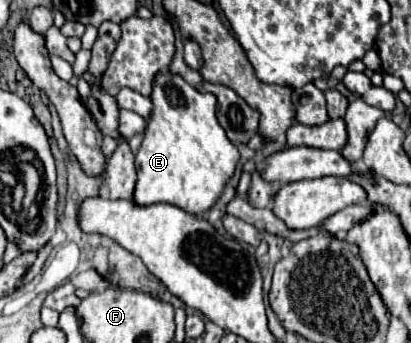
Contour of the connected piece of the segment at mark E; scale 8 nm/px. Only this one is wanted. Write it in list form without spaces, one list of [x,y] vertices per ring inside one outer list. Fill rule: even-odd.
[[[165,72],[157,74],[151,100],[153,114],[143,144],[135,154],[137,186],[133,202],[137,206],[167,202],[189,214],[201,216],[213,208],[223,194],[239,162],[239,150],[215,118],[217,100],[213,94],[203,94],[181,76]]]

